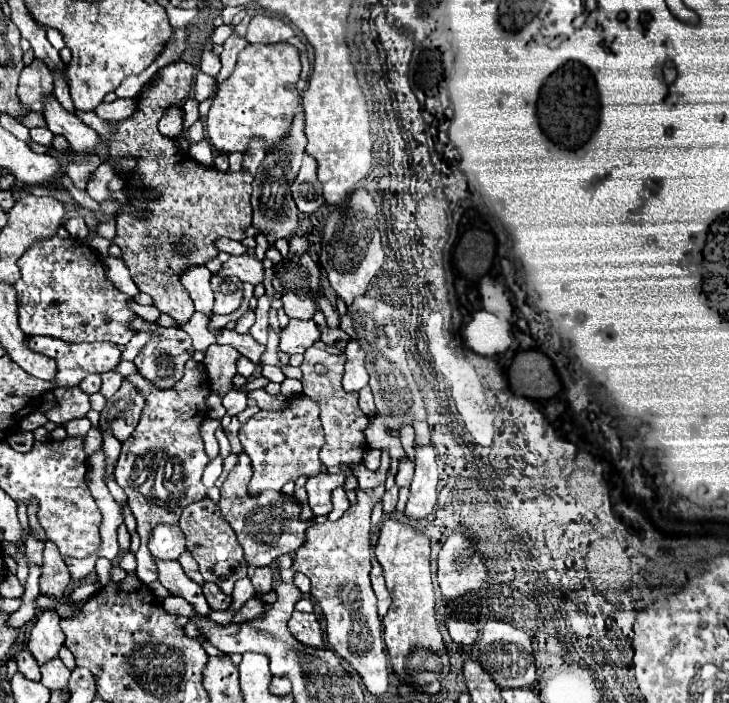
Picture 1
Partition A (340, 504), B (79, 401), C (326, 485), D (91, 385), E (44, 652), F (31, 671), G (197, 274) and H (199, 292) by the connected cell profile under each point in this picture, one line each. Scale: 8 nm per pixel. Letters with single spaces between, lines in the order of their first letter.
A
B
C
D
E
F
G H

